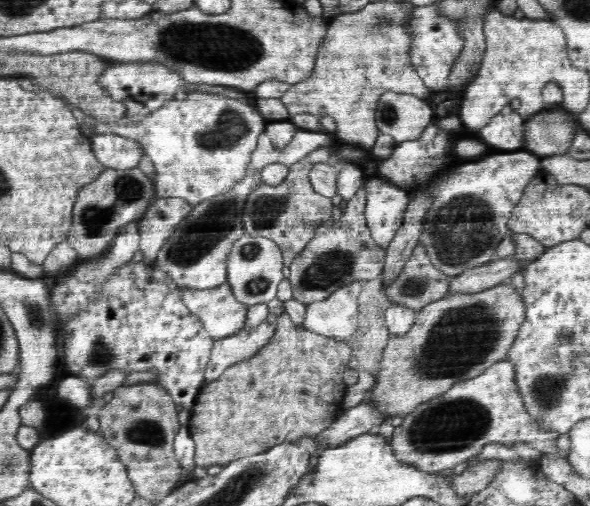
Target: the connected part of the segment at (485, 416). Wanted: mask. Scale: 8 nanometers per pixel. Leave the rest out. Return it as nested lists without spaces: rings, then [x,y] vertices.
[[[506,359],[492,364],[483,374],[471,380],[455,383],[445,395],[419,404],[409,416],[404,416],[402,424],[394,428],[390,441],[391,448],[401,460],[430,472],[442,471],[444,468],[453,469],[457,464],[479,455],[489,442],[499,442],[511,449],[518,442],[522,442],[536,448],[542,454],[550,452],[558,436],[547,436],[547,431],[535,432],[535,428],[531,428],[531,420],[527,420],[527,412],[523,412],[523,404],[519,404],[519,391],[515,392],[514,378],[515,367]]]

